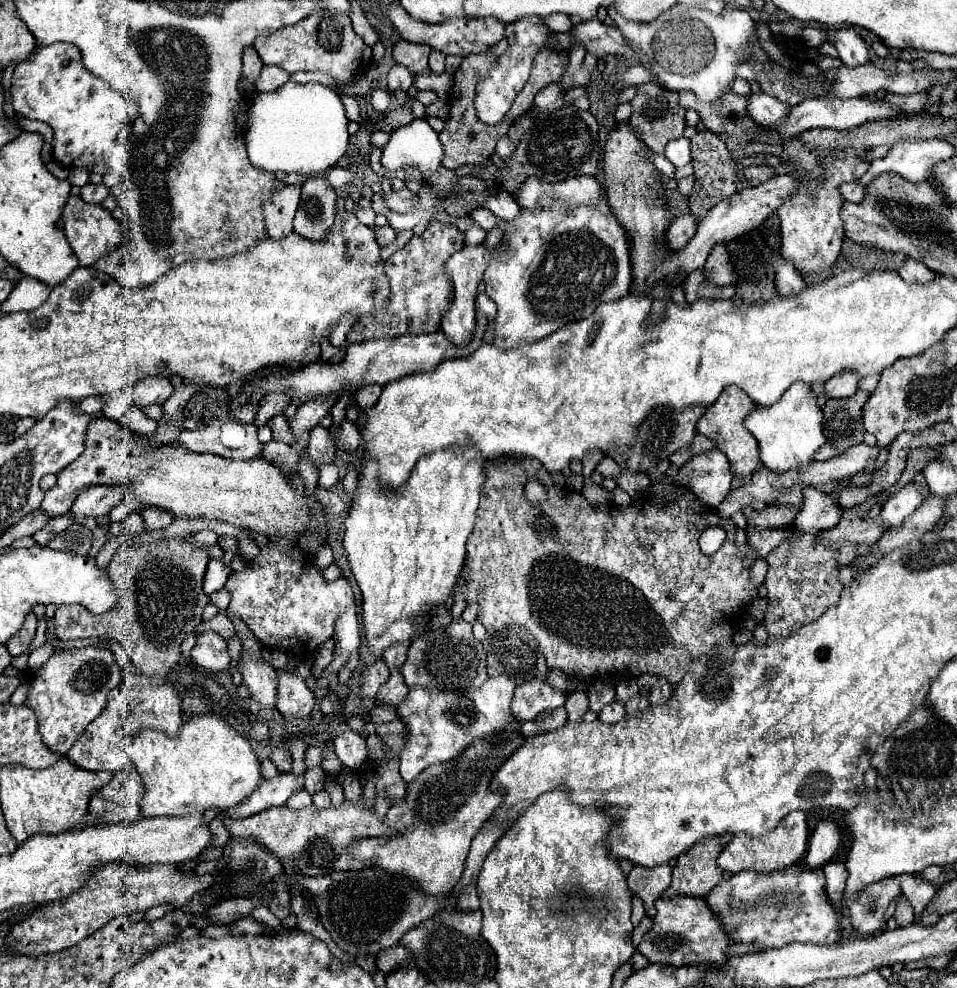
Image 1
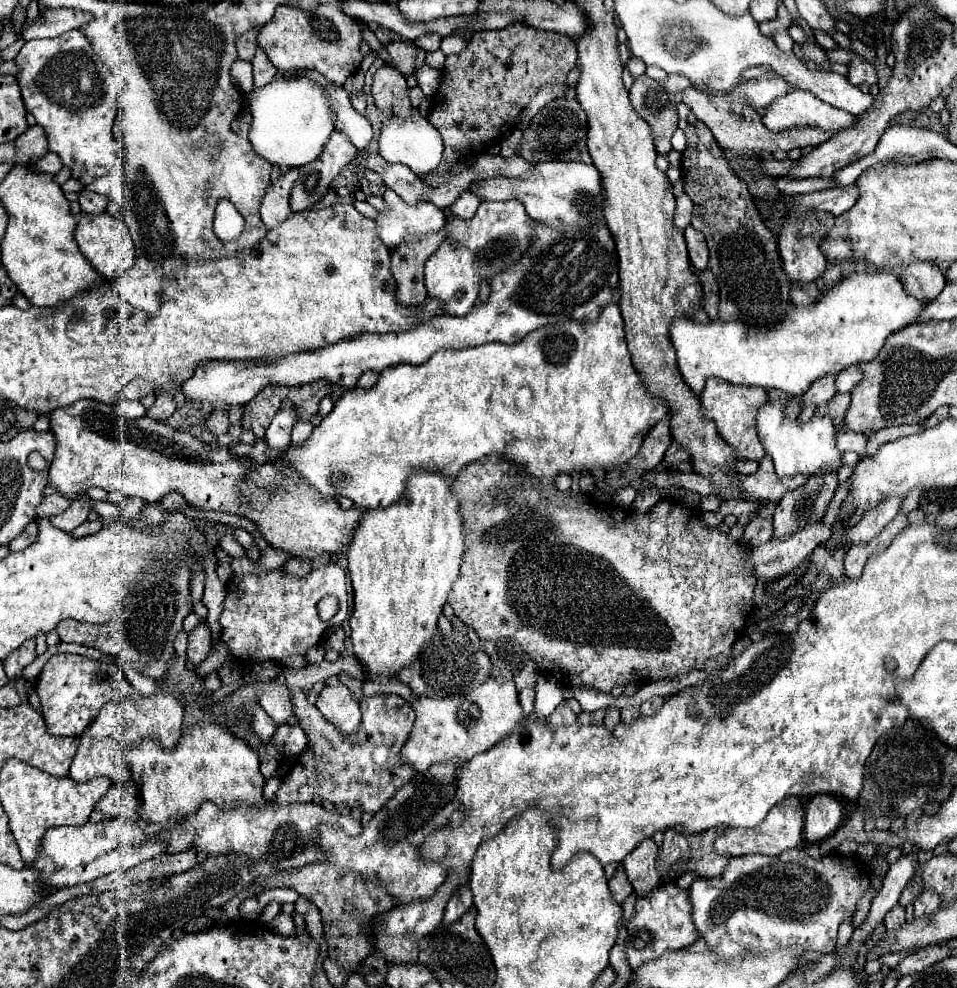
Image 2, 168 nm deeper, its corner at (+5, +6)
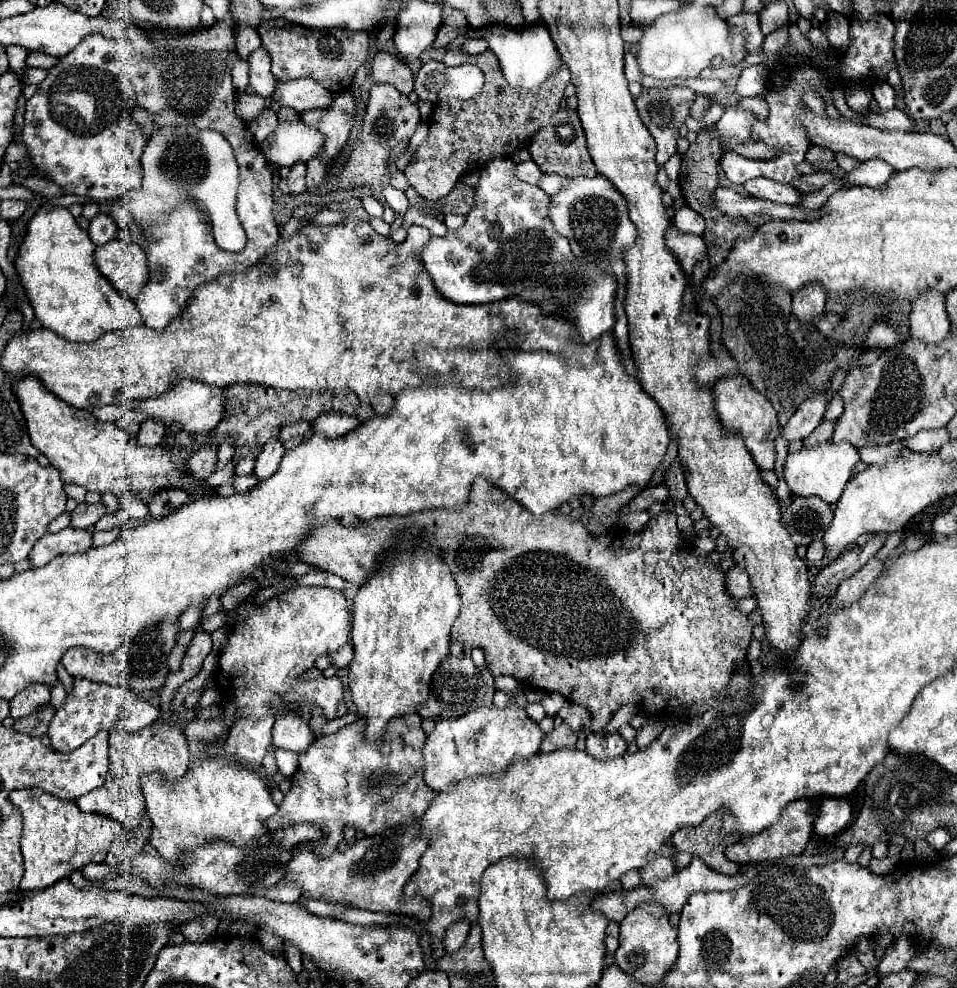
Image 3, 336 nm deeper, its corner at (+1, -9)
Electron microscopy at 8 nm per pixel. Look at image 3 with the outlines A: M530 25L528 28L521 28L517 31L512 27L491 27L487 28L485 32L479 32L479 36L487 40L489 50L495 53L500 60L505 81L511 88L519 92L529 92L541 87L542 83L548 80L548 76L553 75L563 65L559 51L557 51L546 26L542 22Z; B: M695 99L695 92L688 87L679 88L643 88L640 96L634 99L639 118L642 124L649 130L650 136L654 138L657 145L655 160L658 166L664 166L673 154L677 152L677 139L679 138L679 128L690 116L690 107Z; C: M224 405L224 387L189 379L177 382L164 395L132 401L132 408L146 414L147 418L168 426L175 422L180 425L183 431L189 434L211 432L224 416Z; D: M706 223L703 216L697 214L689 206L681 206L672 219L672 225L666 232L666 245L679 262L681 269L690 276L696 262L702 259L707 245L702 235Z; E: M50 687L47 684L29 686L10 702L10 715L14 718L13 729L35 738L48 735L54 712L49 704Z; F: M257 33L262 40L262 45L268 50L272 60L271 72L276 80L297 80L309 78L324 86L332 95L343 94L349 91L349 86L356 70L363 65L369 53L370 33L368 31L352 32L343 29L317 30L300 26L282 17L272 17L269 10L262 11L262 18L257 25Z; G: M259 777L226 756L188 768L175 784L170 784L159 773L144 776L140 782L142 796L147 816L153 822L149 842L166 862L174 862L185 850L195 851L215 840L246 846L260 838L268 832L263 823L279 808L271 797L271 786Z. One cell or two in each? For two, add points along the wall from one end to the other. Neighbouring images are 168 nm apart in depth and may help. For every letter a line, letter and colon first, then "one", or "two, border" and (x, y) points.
A: one
B: one
C: one
D: two, border (672, 225), (681, 231), (696, 233), (701, 236)
E: two, border (48, 705), (46, 704), (37, 711), (33, 711), (15, 721)
F: one
G: one

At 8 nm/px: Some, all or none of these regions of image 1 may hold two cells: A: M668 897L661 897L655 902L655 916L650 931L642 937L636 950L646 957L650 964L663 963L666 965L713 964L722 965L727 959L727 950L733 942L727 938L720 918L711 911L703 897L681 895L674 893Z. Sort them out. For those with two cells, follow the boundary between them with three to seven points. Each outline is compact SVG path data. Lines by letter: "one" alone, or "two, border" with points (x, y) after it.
A: one

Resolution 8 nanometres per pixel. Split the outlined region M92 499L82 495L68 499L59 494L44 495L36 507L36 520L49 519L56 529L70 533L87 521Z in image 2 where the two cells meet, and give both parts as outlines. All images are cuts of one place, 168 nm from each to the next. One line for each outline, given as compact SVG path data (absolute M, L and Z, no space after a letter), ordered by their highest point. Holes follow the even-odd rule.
M59 494L44 495L40 501L40 505L36 507L36 520L49 519L54 515L64 513L65 509L69 508L71 501L72 499Z
M82 495L72 498L69 508L65 509L64 513L54 515L49 518L50 523L56 529L70 533L73 529L81 526L84 521L87 521L89 511L92 510L92 499L89 496Z

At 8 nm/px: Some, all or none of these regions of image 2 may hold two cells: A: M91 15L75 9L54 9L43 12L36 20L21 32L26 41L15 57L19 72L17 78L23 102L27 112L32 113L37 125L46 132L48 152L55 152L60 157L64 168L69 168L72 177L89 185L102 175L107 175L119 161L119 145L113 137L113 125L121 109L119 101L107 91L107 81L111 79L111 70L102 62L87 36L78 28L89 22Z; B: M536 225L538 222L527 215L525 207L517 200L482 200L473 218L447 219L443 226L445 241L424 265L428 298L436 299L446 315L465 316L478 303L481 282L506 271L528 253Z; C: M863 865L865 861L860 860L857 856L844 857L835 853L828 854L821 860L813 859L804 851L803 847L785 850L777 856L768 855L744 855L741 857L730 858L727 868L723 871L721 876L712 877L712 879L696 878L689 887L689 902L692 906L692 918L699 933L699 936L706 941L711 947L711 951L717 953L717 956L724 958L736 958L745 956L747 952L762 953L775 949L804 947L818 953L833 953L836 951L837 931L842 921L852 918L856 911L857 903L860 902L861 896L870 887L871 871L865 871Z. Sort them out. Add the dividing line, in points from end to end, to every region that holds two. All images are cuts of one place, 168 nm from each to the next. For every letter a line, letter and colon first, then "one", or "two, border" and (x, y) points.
A: two, border (77, 30), (67, 30), (58, 36), (31, 39), (26, 42)
B: one
C: one

